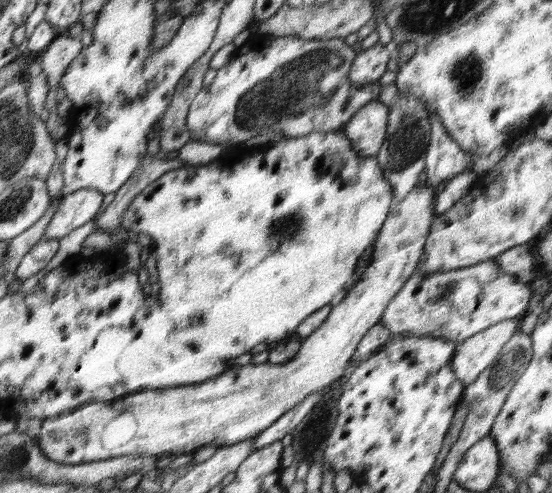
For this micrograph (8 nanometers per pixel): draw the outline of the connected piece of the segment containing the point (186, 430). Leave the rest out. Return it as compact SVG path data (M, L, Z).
M426 183L423 187L415 186L411 193L407 193L405 199L395 204L395 211L391 211L391 219L386 219L387 227L383 227L383 235L378 235L379 239L376 239L370 248L373 251L371 263L358 283L346 293L337 306L331 308L325 321L302 340L298 353L290 360L277 365L267 361L243 367L230 367L221 375L203 383L144 390L113 400L111 403L91 403L69 415L45 419L38 434L41 453L51 462L66 465L122 458L125 455L162 457L174 454L180 460L185 460L202 446L227 447L262 434L264 430L278 422L283 414L287 414L287 411L294 410L307 397L343 377L363 337L379 324L386 307L413 277L415 269L418 269L418 263L424 253L423 245L426 245L425 241L430 235L430 227L436 217L434 213L436 198L435 188Z

